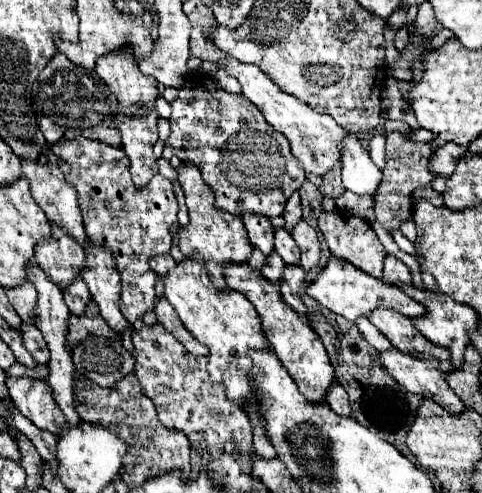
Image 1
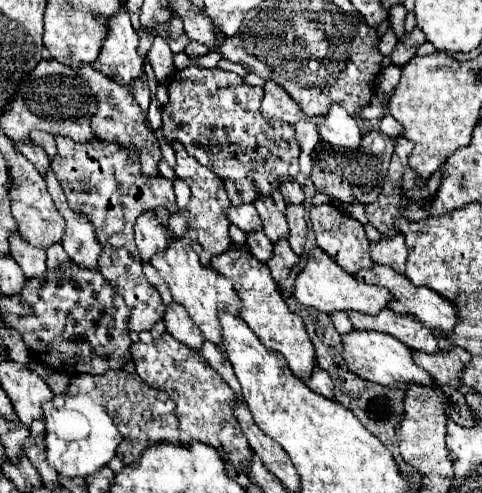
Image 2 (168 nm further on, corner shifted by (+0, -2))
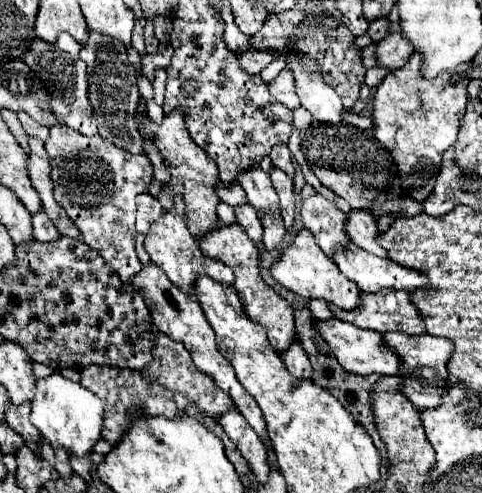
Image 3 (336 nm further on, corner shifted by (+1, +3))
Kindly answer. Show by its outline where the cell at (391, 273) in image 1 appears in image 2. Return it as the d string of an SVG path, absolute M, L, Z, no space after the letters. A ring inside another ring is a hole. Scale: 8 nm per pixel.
M396 234L394 238L382 238L380 242L370 242L370 258L376 264L390 266L392 270L404 274L404 262L407 258L404 236Z

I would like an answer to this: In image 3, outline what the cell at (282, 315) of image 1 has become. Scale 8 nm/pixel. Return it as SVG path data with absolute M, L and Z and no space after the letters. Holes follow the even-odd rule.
M235 223L235 225L225 225L219 227L217 231L209 233L207 237L203 237L201 241L201 251L207 253L211 259L217 259L225 265L229 265L235 273L235 289L239 293L239 299L249 315L249 319L253 319L255 323L263 325L267 329L267 339L271 343L271 347L275 351L285 351L291 343L297 341L295 335L295 311L293 307L281 299L263 279L259 273L259 249L255 247L255 243L251 243L251 239L247 239L247 233Z

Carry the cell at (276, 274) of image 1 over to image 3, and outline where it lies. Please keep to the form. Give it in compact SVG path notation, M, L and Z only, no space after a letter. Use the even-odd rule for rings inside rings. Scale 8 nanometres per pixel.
M243 205L243 207L235 207L235 215L237 215L237 223L245 229L245 233L255 241L259 249L263 249L263 225L257 217L257 211L251 205Z

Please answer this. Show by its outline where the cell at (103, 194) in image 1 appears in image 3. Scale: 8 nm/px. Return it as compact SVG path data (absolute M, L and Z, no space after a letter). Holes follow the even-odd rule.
M67 125L51 127L45 149L51 161L55 199L75 221L83 241L111 265L123 283L133 285L131 279L143 269L135 253L135 197L147 193L153 181L149 157L123 151L99 135L85 137L71 131Z

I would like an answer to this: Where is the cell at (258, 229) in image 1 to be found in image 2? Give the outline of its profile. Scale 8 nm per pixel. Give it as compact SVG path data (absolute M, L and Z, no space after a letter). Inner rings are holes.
M240 204L240 206L230 206L226 208L226 216L232 224L242 228L244 232L252 232L260 228L260 216L254 208L254 204Z

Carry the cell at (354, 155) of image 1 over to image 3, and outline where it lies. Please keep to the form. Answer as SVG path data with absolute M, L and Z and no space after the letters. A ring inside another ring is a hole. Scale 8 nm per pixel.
M293 59L291 71L295 75L301 105L313 115L313 119L329 125L343 123L345 107L339 95L321 79L319 67L309 59L303 61Z

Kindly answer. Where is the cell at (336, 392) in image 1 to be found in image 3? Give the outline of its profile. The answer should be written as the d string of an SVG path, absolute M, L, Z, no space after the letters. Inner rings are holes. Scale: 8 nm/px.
M293 343L287 351L281 353L287 369L291 371L291 375L295 375L297 379L307 379L311 381L311 363L307 359L307 353L303 351L303 347L299 347L299 343Z

